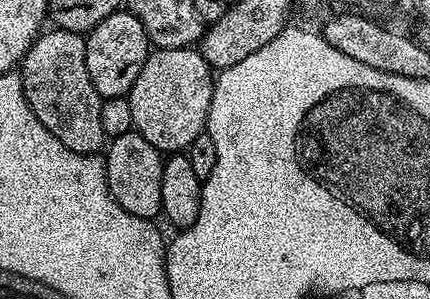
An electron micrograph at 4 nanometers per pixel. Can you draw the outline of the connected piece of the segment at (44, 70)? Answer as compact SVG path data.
M46 29L38 34L21 59L19 73L31 112L39 116L39 124L43 124L43 128L47 128L55 140L71 148L71 152L102 153L107 142L103 120L99 120L103 99L99 92L95 92L95 84L91 84L91 76L87 72L87 48L82 35L70 30Z

